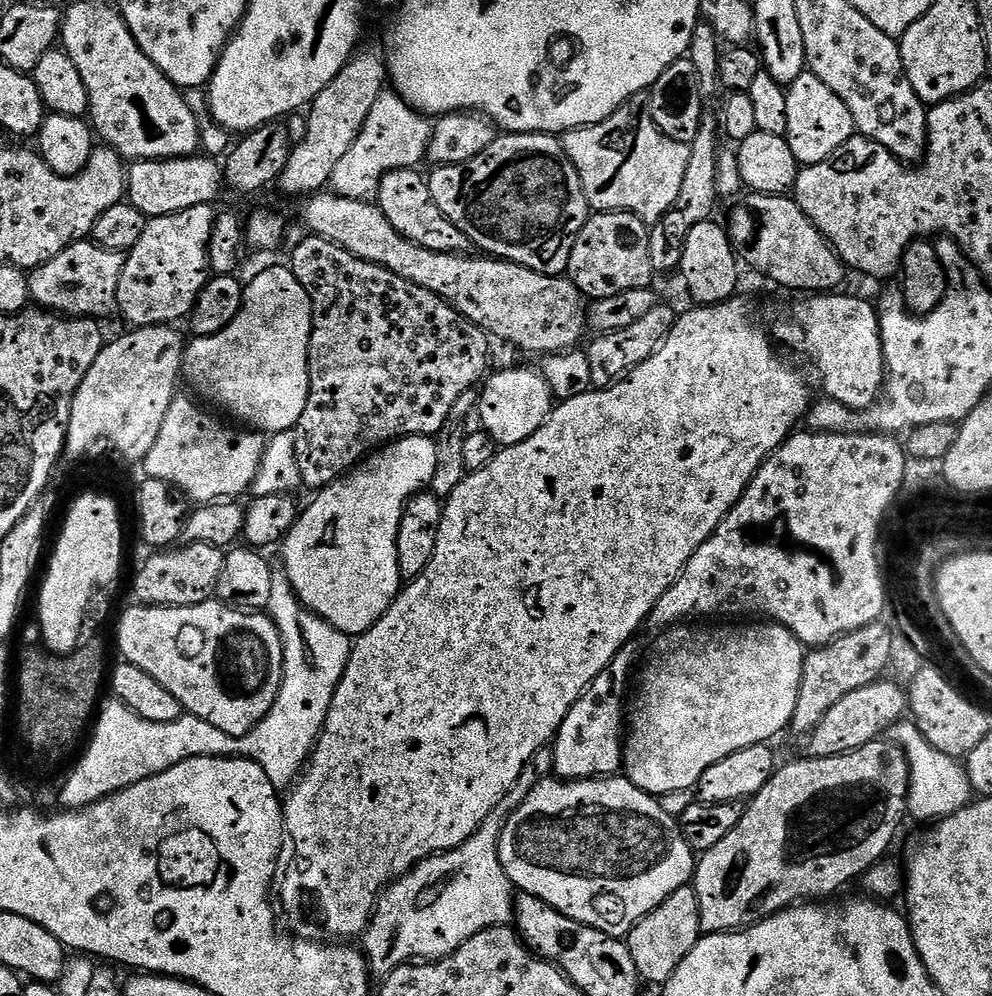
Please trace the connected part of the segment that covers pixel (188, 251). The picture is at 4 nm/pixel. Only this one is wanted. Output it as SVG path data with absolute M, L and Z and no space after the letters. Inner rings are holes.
M203 204L149 219L142 238L138 238L138 246L127 253L122 278L118 278L116 307L128 326L133 329L172 326L183 316L191 317L196 299L210 279L208 243L218 215L214 209L212 204Z

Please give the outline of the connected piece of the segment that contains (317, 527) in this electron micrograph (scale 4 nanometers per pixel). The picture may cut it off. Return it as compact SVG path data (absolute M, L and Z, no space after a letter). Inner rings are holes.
M403 436L401 440L383 445L355 468L345 472L339 480L313 495L316 497L312 505L297 515L296 523L282 541L283 575L288 577L296 597L309 612L322 617L327 624L345 632L350 638L370 630L370 626L386 614L402 587L398 570L398 530L404 507L416 493L431 485L439 457L440 450L433 437Z

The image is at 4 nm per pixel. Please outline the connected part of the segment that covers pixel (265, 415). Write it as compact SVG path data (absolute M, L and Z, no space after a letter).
M291 267L264 268L252 281L247 281L244 305L240 307L234 322L213 336L195 337L185 347L183 379L188 379L189 386L193 388L191 391L197 397L205 396L209 405L217 404L212 405L217 409L225 408L233 416L233 421L249 429L261 434L293 431L298 418L302 418L302 410L306 410L310 390L308 343L311 333L312 303L302 282L298 282Z

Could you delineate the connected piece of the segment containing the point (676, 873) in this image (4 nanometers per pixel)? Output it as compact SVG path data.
M617 774L594 780L545 778L538 781L534 790L530 790L530 794L526 794L522 806L518 806L518 810L511 812L508 821L504 824L500 835L500 861L510 878L513 889L519 890L526 896L542 898L542 902L546 902L554 910L566 914L566 918L574 918L574 922L585 924L594 930L602 930L602 934L624 938L642 917L650 914L650 910L654 910L659 904L666 902L666 898L670 898L670 894L674 894L674 890L689 887L693 883L698 856L686 842L677 817L673 813L662 810L657 797L643 792L623 775Z

